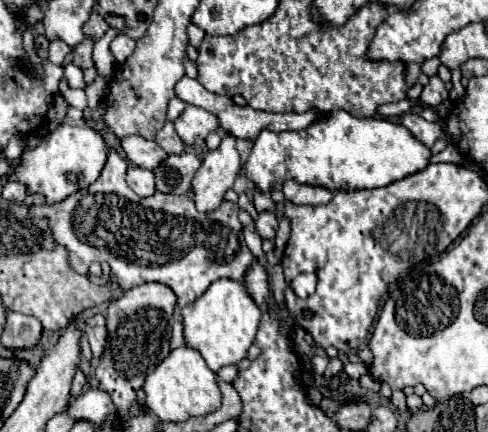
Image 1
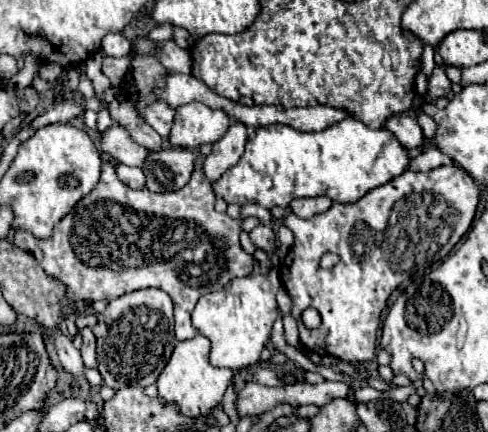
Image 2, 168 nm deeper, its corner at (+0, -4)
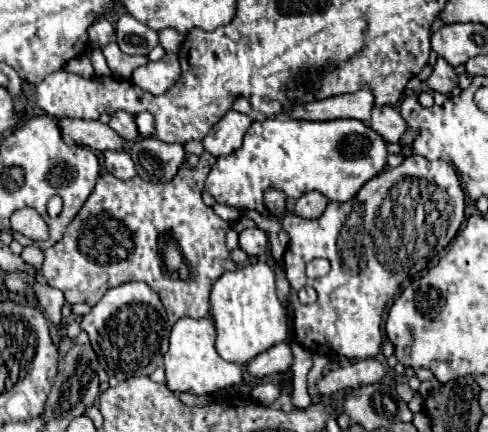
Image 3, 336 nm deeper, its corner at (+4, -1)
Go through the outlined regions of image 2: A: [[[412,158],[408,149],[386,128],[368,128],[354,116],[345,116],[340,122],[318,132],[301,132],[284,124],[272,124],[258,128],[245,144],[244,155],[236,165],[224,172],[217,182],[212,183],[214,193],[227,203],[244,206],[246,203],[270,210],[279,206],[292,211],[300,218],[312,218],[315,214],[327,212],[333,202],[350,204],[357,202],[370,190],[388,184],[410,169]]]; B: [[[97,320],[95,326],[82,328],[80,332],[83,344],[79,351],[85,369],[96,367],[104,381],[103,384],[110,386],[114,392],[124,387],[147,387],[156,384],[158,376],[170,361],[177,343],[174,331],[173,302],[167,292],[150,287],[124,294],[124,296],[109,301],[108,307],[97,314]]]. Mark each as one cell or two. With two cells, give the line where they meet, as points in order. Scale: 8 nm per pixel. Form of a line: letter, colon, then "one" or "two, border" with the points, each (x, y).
A: two, border (332, 202), (325, 195), (295, 197), (288, 204), (288, 209)
B: two, border (91, 328), (91, 332), (96, 338), (96, 367)

